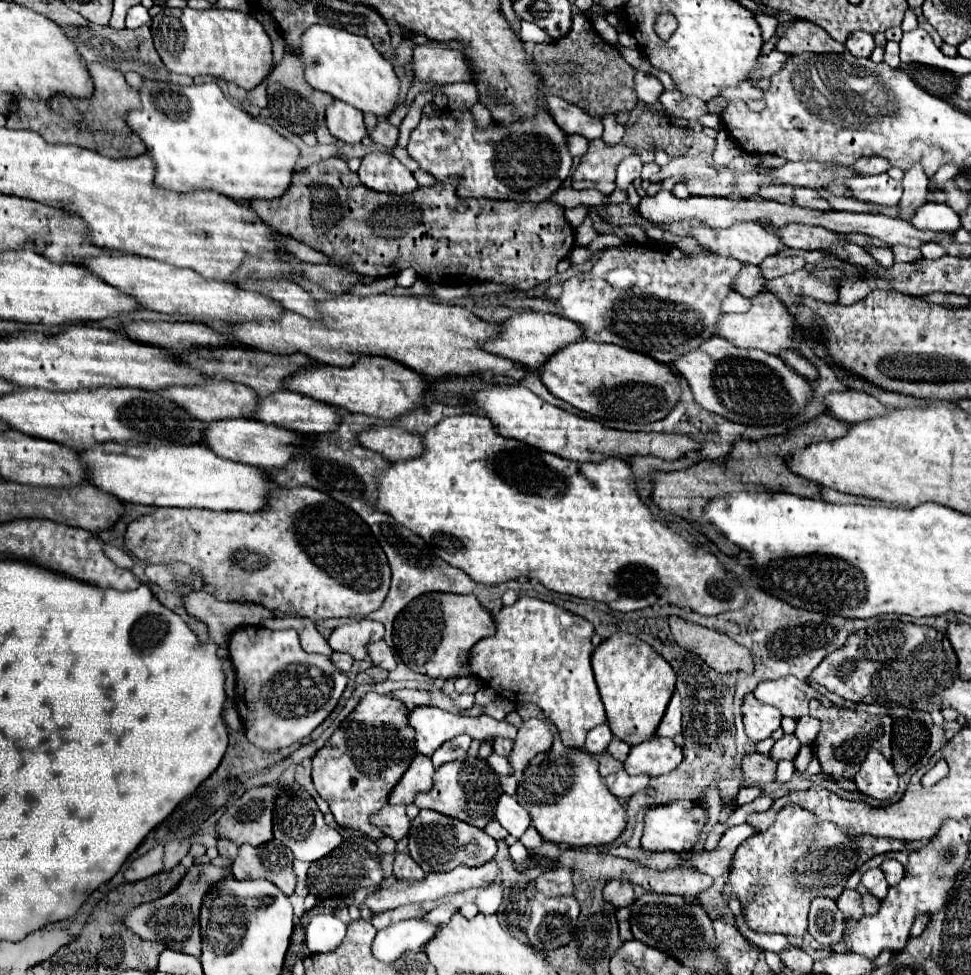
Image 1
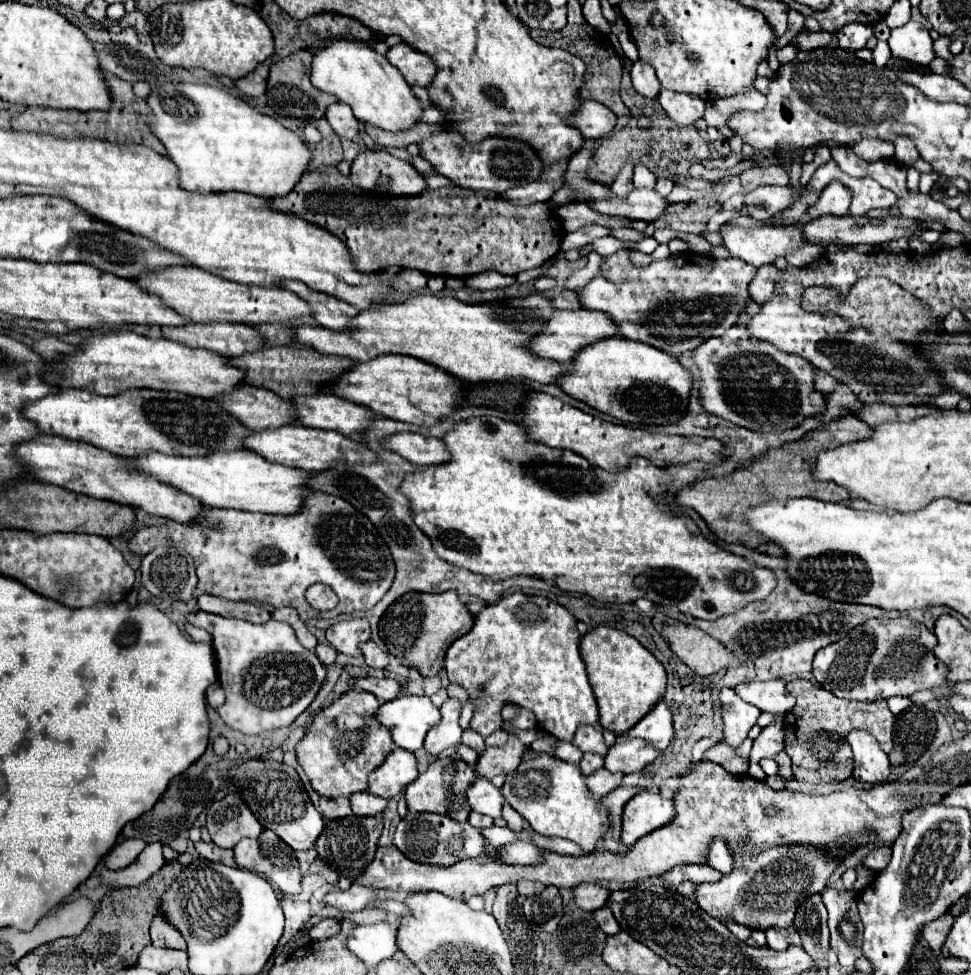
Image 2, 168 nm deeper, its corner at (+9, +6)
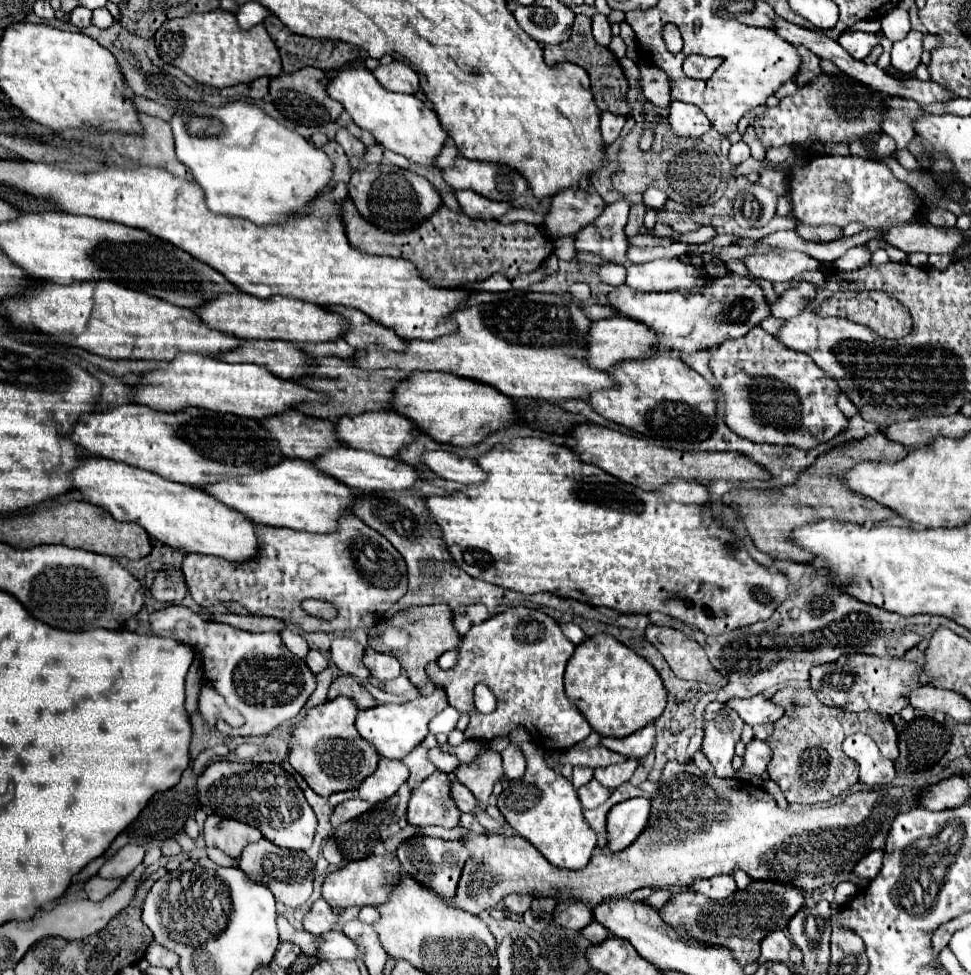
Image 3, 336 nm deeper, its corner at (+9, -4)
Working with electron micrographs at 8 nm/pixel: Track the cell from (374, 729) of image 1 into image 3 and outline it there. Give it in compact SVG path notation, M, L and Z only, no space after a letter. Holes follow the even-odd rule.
M347 697L329 699L313 709L289 729L289 763L321 797L337 791L357 789L359 783L377 769L379 753L363 741L355 729L357 707Z

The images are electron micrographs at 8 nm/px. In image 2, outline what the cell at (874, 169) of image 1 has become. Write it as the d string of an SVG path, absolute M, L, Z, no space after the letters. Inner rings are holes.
M863 139L859 143L855 143L853 153L869 163L873 161L887 161L893 157L893 143L889 141L877 141L877 139Z

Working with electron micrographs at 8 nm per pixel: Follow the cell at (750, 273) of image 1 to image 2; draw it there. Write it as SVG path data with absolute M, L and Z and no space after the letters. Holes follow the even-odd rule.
M763 265L757 267L755 279L751 279L749 283L749 295L755 303L765 303L767 299L771 299L773 295L773 287L777 283L779 275L777 275L777 267L775 265Z

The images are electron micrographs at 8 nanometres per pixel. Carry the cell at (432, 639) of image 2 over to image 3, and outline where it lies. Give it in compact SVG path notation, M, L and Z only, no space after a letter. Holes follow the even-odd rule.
M449 605L409 607L405 611L395 613L391 619L377 623L369 631L369 647L373 647L377 653L389 653L397 661L401 661L401 667L405 669L409 681L419 689L419 693L423 697L427 697L435 691L435 685L429 681L429 677L425 673L425 665L439 659L445 651L457 649L459 641L461 639L453 627Z

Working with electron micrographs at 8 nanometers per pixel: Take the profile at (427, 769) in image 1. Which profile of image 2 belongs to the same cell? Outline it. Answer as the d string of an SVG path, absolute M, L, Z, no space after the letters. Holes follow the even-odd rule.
M393 749L387 755L385 763L371 773L367 791L385 799L393 799L409 783L413 783L417 775L419 775L419 769L417 769L415 755L405 749Z

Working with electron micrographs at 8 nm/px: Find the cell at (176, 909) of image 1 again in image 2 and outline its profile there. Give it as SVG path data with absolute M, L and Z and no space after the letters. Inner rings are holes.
M157 911L151 921L151 941L155 947L169 947L169 949L185 949L187 947L183 935L179 935L179 929L167 925L167 919L161 911Z

